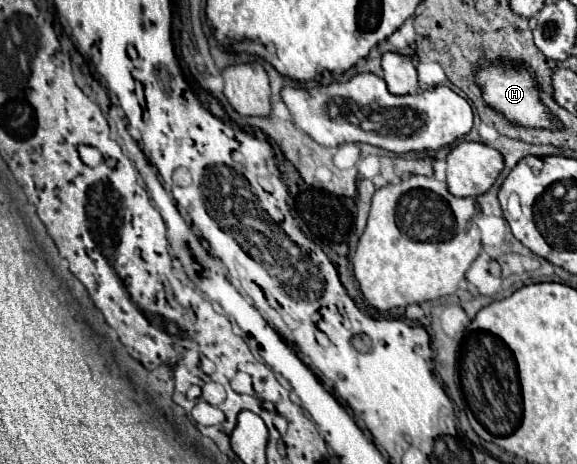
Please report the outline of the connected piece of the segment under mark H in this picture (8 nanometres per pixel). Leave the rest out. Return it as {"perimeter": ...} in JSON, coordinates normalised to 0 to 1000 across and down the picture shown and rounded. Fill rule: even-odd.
{"perimeter":[[[851,140],[844,149],[834,149],[827,157],[827,179],[834,179],[837,188],[837,213],[847,231],[868,239],[882,261],[896,265],[896,269],[910,269],[910,274],[969,274],[965,261],[958,261],[951,252],[951,244],[945,239],[945,231],[938,226],[934,209],[931,209],[931,192],[924,179],[924,166],[913,149],[903,149],[899,157],[889,153],[882,140]]]}

